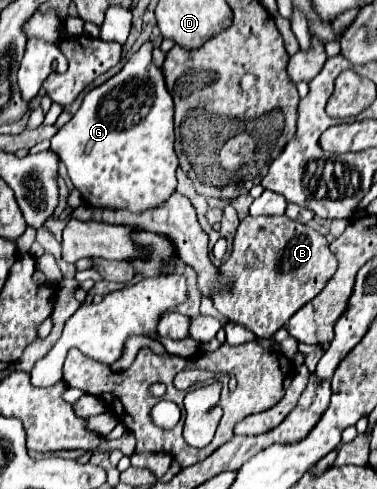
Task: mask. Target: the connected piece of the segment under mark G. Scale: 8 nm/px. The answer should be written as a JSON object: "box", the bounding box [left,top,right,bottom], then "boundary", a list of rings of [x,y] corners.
{"box":[51,42,179,212],"boundary":[[[145,42],[121,68],[121,72],[87,92],[77,114],[51,138],[51,150],[57,152],[67,166],[73,186],[81,192],[87,206],[145,212],[169,200],[177,188],[175,172],[179,168],[175,152],[173,98],[165,88],[161,70],[151,62],[151,42]]]}

